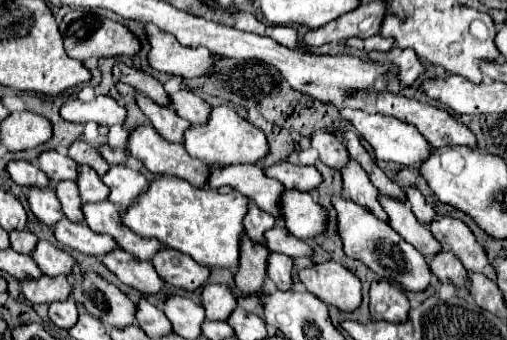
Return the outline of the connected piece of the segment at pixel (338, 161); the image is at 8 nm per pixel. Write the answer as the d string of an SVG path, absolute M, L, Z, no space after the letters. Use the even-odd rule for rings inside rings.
M316 130L310 140L312 140L312 148L318 150L320 160L322 160L326 166L340 170L340 168L350 160L346 146L344 146L332 132Z

